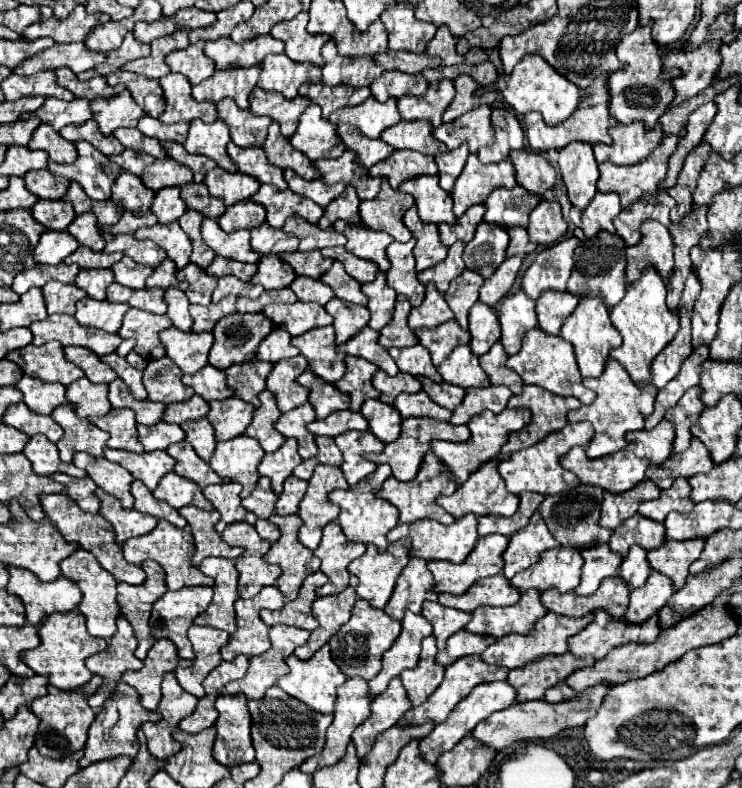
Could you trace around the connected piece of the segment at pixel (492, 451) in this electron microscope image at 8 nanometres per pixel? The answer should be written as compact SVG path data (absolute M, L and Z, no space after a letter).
M504 409L502 413L494 415L490 411L482 411L482 415L476 415L474 419L470 419L468 429L470 429L470 439L464 443L450 443L450 441L432 441L430 443L430 451L444 463L444 467L450 471L450 475L454 477L456 483L464 483L474 469L478 469L482 463L486 463L488 459L498 457L500 447L508 441L508 435L512 431L520 431L522 427L526 427L530 423L530 411L526 409Z

